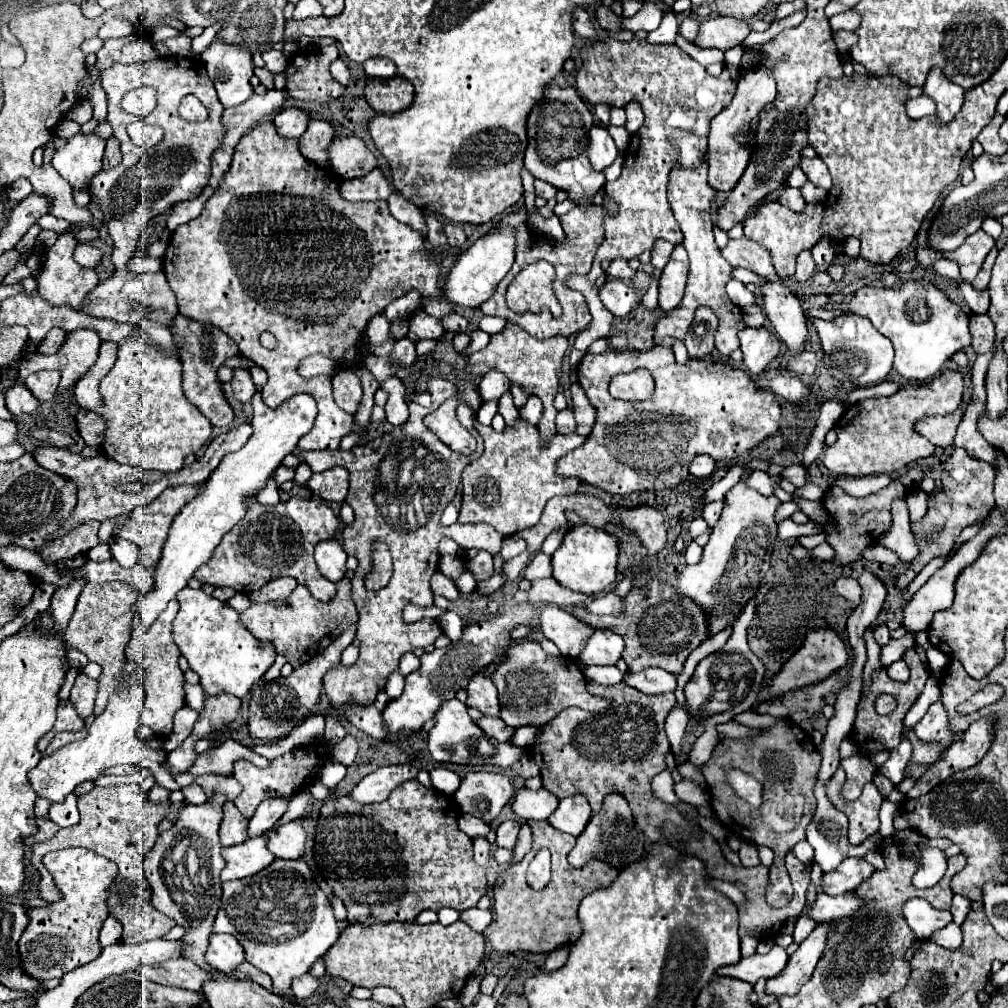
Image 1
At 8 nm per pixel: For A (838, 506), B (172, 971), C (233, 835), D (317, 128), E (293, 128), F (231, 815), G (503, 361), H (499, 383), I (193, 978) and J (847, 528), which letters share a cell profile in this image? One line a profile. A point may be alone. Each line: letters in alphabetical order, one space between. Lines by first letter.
A J
B I
C F
D
E
G
H

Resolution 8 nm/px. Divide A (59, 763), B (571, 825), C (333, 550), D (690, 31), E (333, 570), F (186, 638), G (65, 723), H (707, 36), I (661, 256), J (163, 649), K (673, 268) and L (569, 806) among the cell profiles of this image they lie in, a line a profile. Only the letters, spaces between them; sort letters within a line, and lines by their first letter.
A
B L
C E
D
F
G
H
I
J
K

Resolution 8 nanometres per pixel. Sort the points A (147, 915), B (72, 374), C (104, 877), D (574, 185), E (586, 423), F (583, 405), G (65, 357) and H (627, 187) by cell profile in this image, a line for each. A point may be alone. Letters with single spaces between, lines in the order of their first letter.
A
B G
C
D
E F
H

